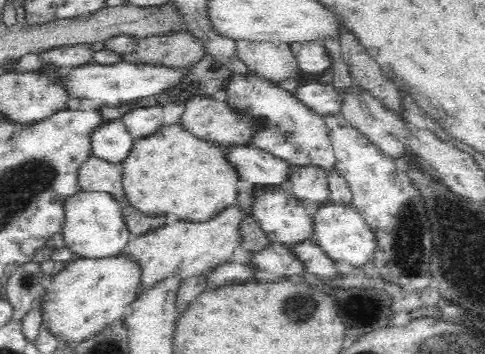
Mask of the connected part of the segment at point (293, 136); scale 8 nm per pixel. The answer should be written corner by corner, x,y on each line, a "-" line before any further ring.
252,73
233,74
226,95
226,103
233,109
258,120
257,135
252,139
252,145
284,159
291,167
313,166
327,173
335,170
336,156
324,117
310,112
297,98
276,87
274,82

